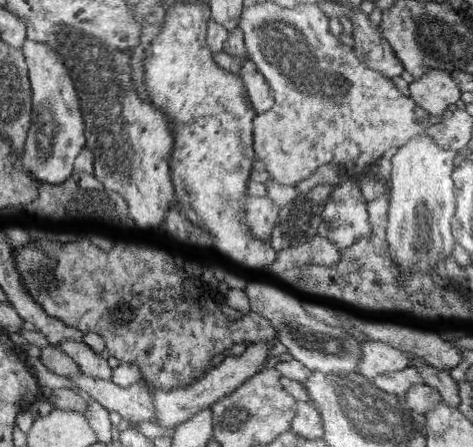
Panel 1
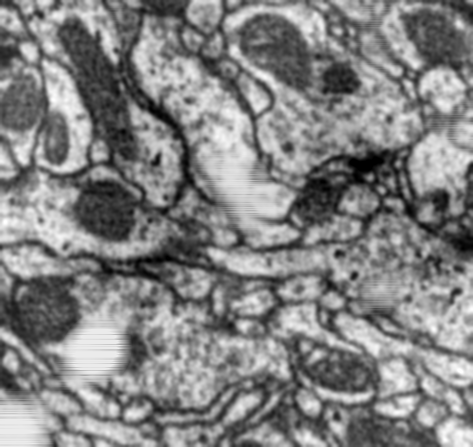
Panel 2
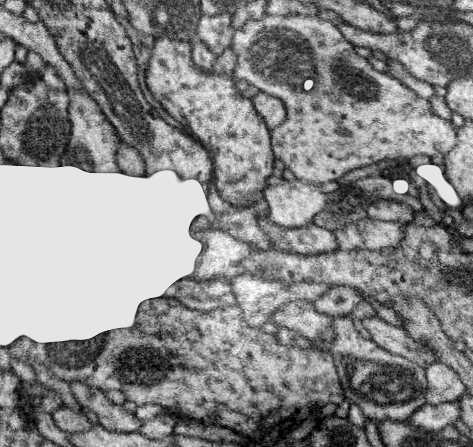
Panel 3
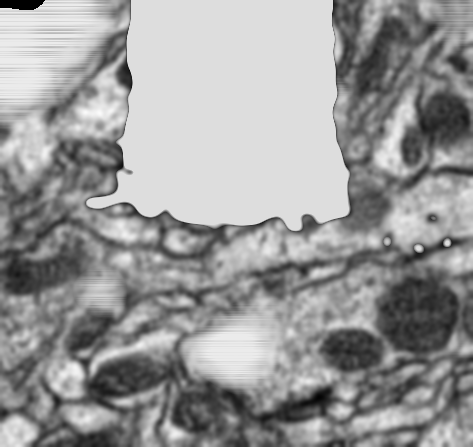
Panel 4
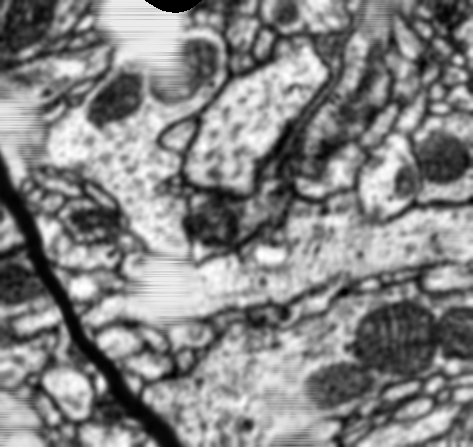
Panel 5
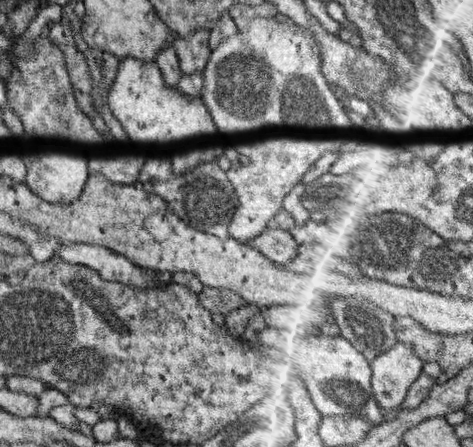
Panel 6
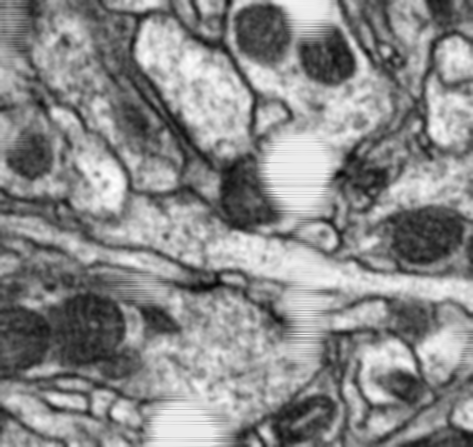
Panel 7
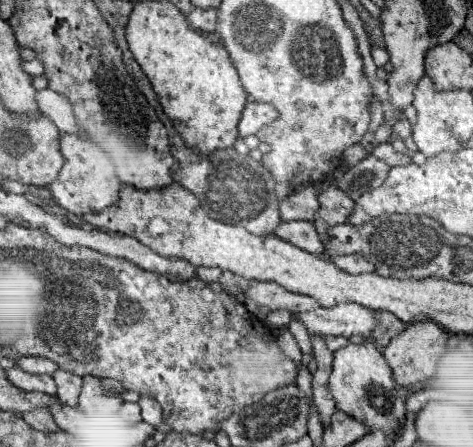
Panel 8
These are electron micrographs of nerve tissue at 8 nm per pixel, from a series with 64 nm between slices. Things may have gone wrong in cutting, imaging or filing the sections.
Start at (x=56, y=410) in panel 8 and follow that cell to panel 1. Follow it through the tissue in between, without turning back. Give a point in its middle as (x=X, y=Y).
(x=100, y=420)

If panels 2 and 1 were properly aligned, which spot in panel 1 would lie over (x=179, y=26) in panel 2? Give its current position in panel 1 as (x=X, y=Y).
(x=205, y=15)

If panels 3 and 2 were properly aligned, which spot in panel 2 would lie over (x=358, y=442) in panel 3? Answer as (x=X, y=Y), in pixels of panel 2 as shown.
(x=308, y=426)

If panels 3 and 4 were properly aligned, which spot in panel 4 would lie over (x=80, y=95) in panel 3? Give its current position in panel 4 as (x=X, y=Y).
(x=409, y=73)

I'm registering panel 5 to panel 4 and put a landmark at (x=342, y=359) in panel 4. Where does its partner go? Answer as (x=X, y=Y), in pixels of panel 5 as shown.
(x=322, y=397)

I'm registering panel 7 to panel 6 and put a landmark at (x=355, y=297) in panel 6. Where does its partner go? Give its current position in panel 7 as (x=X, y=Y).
(x=396, y=291)

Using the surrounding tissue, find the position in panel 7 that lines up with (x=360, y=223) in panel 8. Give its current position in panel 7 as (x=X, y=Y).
(x=379, y=218)

